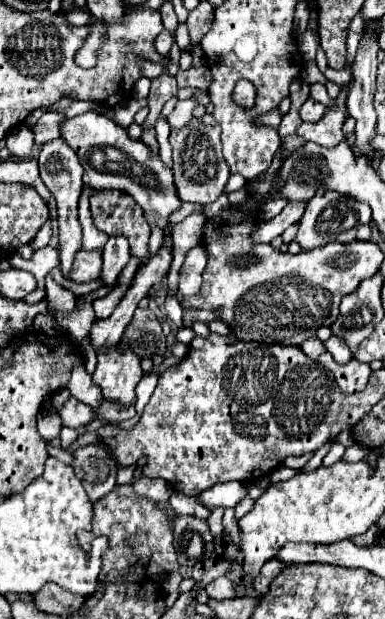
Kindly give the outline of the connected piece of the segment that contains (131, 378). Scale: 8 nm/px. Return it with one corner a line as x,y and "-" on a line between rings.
117,345
113,349
101,349
97,361
93,383
101,389
103,399
123,407
135,405
135,385
143,377
139,357
131,349

